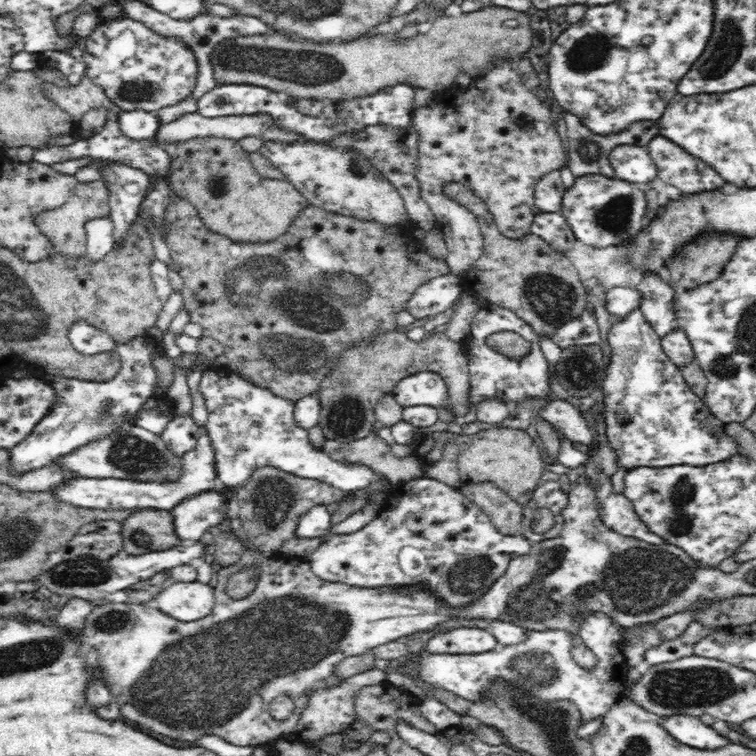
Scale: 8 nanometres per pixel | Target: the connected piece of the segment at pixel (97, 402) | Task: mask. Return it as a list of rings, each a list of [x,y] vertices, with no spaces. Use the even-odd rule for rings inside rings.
[[[78,320],[70,326],[68,337],[74,348],[83,354],[115,352],[121,360],[120,370],[112,380],[106,382],[44,376],[50,387],[56,391],[57,402],[53,410],[36,424],[32,434],[9,450],[9,456],[12,458],[10,465],[14,473],[28,473],[43,468],[48,462],[54,462],[59,456],[86,446],[88,442],[112,436],[118,428],[129,427],[130,420],[136,420],[140,410],[150,404],[156,408],[169,408],[165,395],[159,396],[154,393],[158,378],[152,361],[156,353],[152,353],[146,347],[142,336],[132,338],[128,344],[119,345],[104,331],[98,332],[94,330],[94,325],[85,320]]]

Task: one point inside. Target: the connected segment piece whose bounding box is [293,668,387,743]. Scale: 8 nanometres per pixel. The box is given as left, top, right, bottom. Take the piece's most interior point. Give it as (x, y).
(331, 710)

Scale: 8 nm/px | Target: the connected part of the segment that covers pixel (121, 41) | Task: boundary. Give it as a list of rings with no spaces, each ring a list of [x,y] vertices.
[[[128,15],[111,21],[101,20],[92,34],[81,40],[80,46],[84,51],[85,67],[88,67],[85,76],[105,92],[111,103],[124,112],[162,110],[166,106],[172,106],[172,104],[184,100],[188,94],[192,94],[192,90],[196,86],[198,66],[192,49],[184,45],[180,39],[162,36]]]

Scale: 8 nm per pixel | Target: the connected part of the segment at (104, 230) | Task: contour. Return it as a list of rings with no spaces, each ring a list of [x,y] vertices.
[[[109,216],[92,220],[85,228],[87,249],[84,254],[92,262],[102,260],[115,246],[113,222]]]

